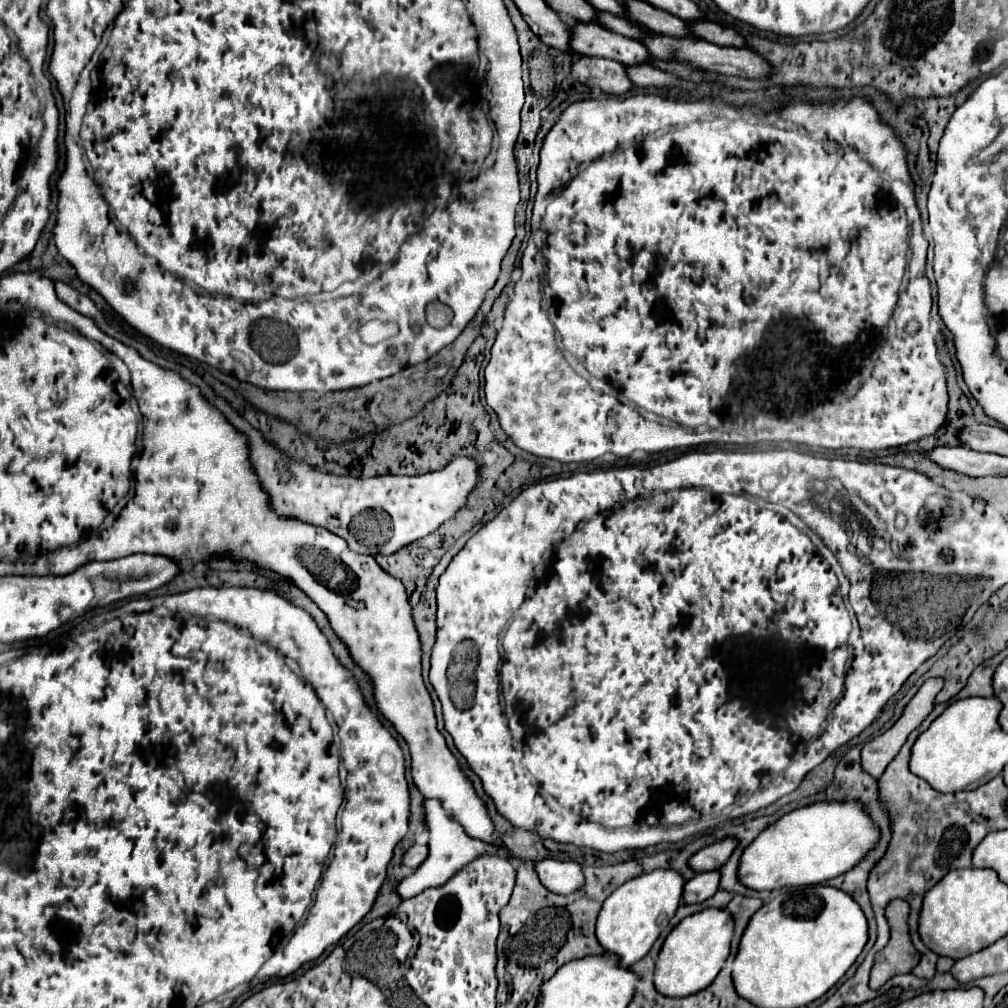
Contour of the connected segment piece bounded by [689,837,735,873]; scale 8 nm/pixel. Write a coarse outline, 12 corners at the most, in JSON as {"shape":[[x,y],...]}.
{"shape":[[733,837],[703,847],[689,859],[695,873],[715,871],[735,849]]}

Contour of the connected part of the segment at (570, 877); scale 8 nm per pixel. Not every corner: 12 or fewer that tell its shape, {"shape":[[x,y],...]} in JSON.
{"shape":[[541,859],[533,867],[553,893],[571,893],[583,885],[581,865]]}

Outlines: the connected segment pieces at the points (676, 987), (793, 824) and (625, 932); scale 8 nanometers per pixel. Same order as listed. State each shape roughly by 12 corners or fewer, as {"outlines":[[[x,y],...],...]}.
{"outlines":[[[725,909],[685,917],[655,961],[655,989],[705,989],[731,953]],[[813,803],[741,855],[755,891],[815,885],[879,839],[861,803]],[[655,869],[607,897],[595,937],[619,967],[647,955],[685,879]]]}

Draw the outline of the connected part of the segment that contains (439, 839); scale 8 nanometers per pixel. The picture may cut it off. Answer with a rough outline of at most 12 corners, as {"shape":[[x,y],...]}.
{"shape":[[423,799],[429,855],[397,885],[411,899],[497,847],[467,837],[439,799]]}

